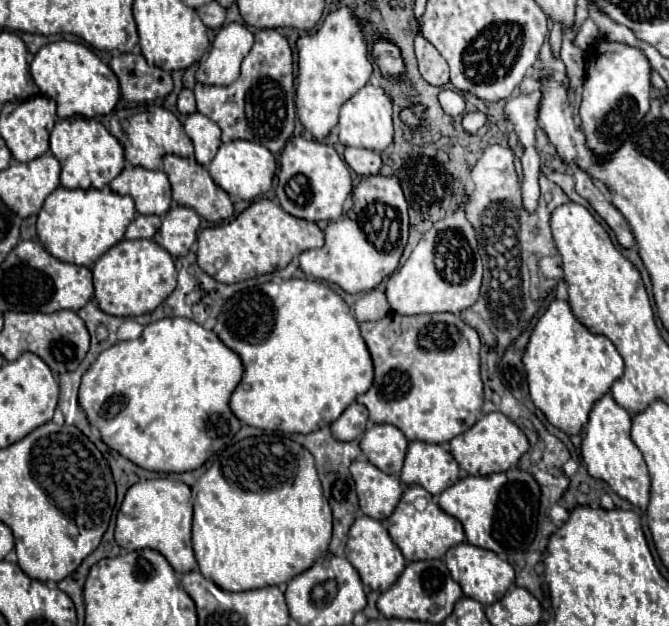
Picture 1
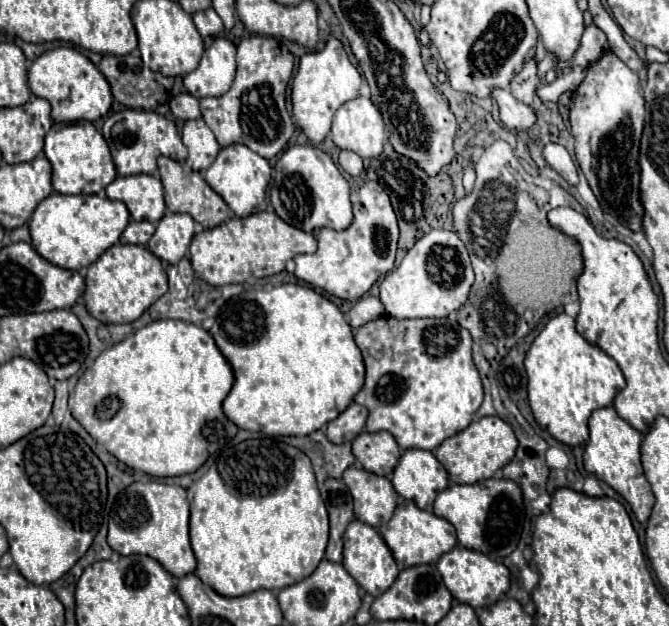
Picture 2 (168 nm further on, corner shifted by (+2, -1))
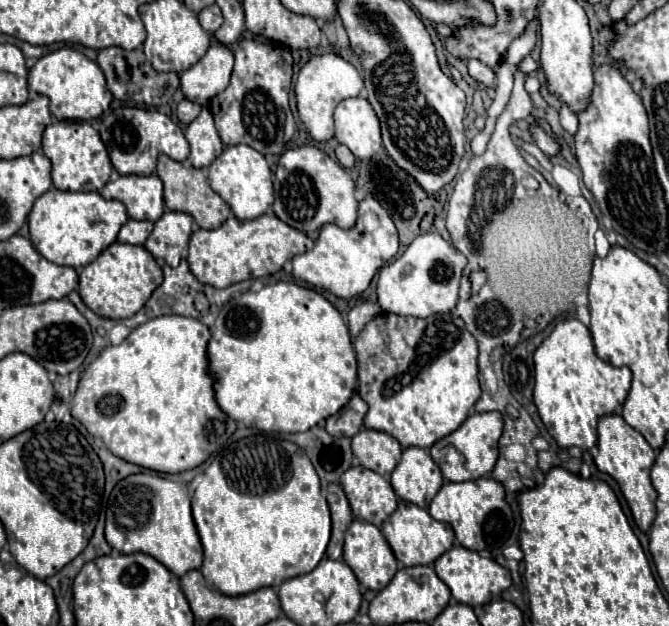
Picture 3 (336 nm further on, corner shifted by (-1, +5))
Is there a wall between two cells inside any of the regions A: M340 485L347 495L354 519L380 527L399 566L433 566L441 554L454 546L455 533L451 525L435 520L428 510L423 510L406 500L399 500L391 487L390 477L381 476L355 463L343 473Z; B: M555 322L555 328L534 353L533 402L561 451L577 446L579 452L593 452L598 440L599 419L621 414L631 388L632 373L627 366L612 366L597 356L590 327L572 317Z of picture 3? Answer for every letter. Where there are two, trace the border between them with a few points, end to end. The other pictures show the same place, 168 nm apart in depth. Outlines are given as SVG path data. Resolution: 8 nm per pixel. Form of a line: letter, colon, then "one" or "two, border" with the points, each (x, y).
A: two, border (399, 500), (396, 507), (380, 526)
B: one

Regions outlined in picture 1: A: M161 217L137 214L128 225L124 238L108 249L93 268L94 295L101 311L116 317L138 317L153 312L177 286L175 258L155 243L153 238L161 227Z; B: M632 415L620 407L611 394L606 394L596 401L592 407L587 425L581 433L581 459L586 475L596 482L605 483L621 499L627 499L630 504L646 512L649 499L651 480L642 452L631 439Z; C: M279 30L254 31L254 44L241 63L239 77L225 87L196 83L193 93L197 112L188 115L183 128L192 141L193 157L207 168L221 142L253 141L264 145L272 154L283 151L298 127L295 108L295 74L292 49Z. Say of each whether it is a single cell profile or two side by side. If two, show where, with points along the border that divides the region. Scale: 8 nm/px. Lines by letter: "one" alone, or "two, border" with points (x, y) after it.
A: two, border (124, 238), (138, 238), (152, 239)
B: one
C: two, border (197, 112), (207, 116), (219, 128), (221, 141)

